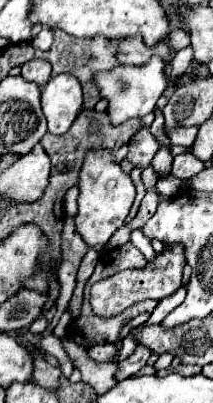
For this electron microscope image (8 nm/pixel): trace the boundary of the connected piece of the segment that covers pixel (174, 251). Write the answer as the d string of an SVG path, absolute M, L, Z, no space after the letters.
M170 248L164 254L156 256L154 262L148 262L148 266L144 270L122 270L118 274L106 278L106 280L100 280L92 286L92 292L90 292L92 294L90 296L92 310L98 316L116 316L140 300L166 298L182 286L182 266L184 264L186 264L184 250L182 248Z

